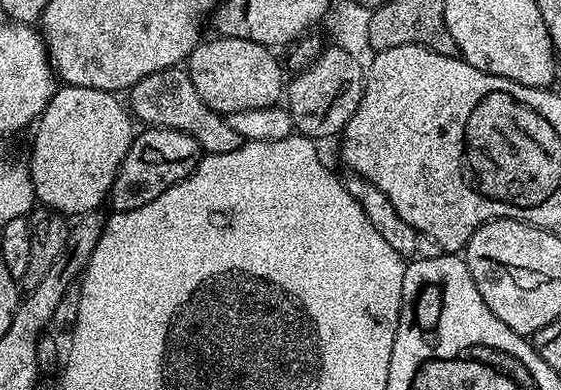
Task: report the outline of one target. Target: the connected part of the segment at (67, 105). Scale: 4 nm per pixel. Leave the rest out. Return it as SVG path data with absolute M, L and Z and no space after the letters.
M70 84L58 87L53 97L47 102L47 106L41 111L39 119L36 121L33 132L33 149L29 152L29 164L27 163L27 171L29 173L29 179L34 186L34 194L36 199L40 201L46 208L53 208L57 212L60 212L62 216L66 218L80 218L85 215L86 212L98 211L106 203L109 191L113 189L113 183L115 182L115 174L119 170L119 166L123 162L123 158L127 154L127 150L133 145L133 137L135 135L134 117L131 115L128 107L124 103L121 104L116 95L112 92L104 92L103 90L95 90L94 88L88 88L87 86L71 86Z

